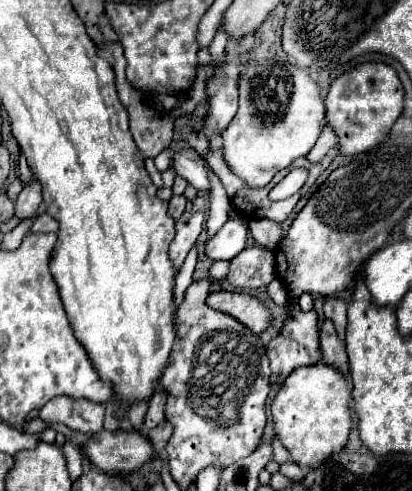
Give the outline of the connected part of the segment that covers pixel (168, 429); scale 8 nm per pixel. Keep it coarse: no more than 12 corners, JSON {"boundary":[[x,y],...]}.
{"boundary":[[163,419],[155,429],[147,431],[155,453],[165,449],[173,435],[173,425]]}

